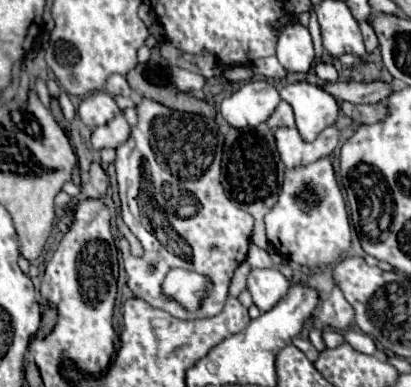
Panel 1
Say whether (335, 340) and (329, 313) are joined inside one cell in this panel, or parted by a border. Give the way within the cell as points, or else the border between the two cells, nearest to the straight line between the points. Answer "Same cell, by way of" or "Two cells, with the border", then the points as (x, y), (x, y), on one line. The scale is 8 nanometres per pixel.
Two cells, with the border (324, 347), (322, 340), (323, 329), (331, 328), (343, 331)

